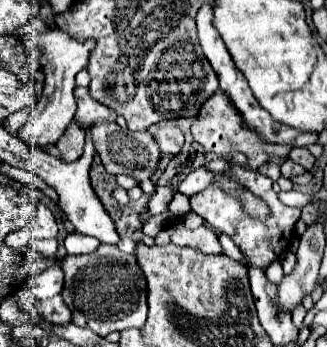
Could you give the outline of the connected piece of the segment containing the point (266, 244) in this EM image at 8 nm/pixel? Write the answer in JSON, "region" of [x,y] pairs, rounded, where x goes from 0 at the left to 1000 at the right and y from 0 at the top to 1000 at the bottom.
{"region":[[[713,473],[694,501],[725,524],[737,530],[749,548],[761,548],[768,559],[780,559],[786,571],[798,571],[817,599],[823,599],[823,617],[810,628],[774,628],[761,622],[737,582],[713,565],[700,565],[688,548],[676,548],[664,530],[639,530],[627,548],[615,548],[609,559],[584,565],[584,605],[609,622],[621,622],[621,634],[633,646],[645,646],[657,657],[657,669],[670,674],[694,674],[713,686],[713,697],[743,720],[743,732],[755,738],[755,761],[768,767],[786,767],[786,772],[817,772],[835,749],[847,749],[859,738],[859,726],[884,709],[890,686],[902,680],[902,640],[920,628],[920,605],[914,599],[890,599],[890,594],[872,594],[853,582],[847,559],[835,553],[829,542],[829,513],[798,501],[798,496],[780,496],[780,490],[755,490],[743,478],[725,478]]]}

